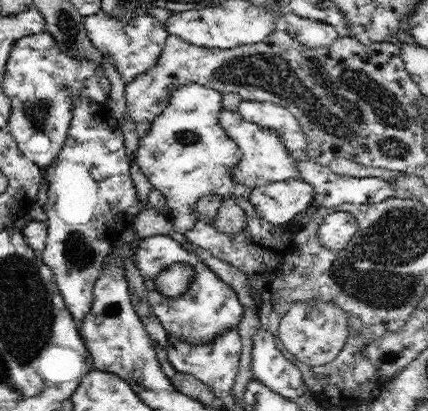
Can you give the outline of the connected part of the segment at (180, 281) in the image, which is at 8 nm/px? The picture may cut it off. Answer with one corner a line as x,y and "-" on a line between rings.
178,263
165,268
154,279
156,290
164,297
171,297
172,299
188,292
195,277
195,270
192,266

